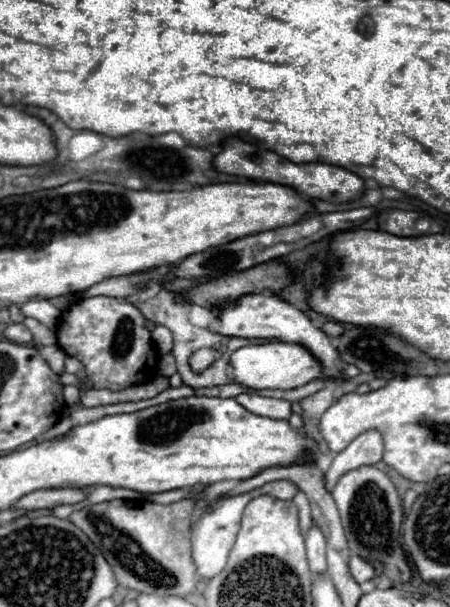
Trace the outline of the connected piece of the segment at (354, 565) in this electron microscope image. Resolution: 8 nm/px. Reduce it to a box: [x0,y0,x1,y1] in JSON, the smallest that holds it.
[349,555,375,583]

